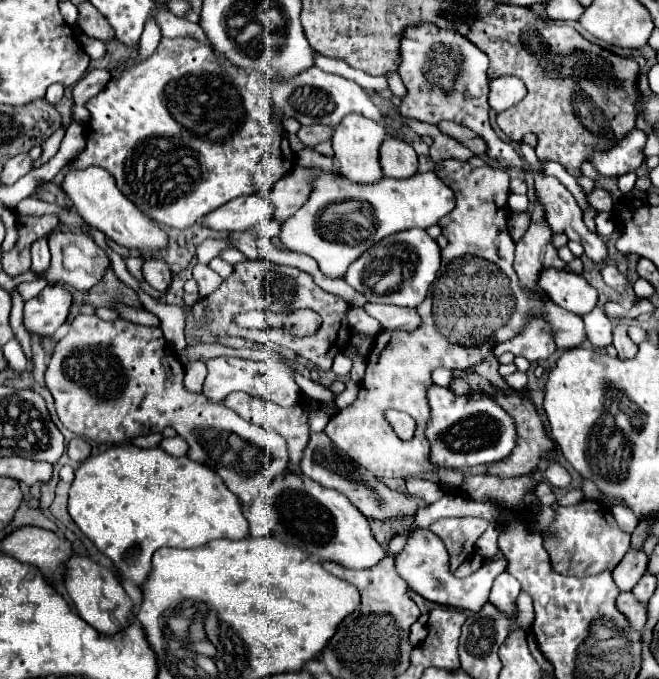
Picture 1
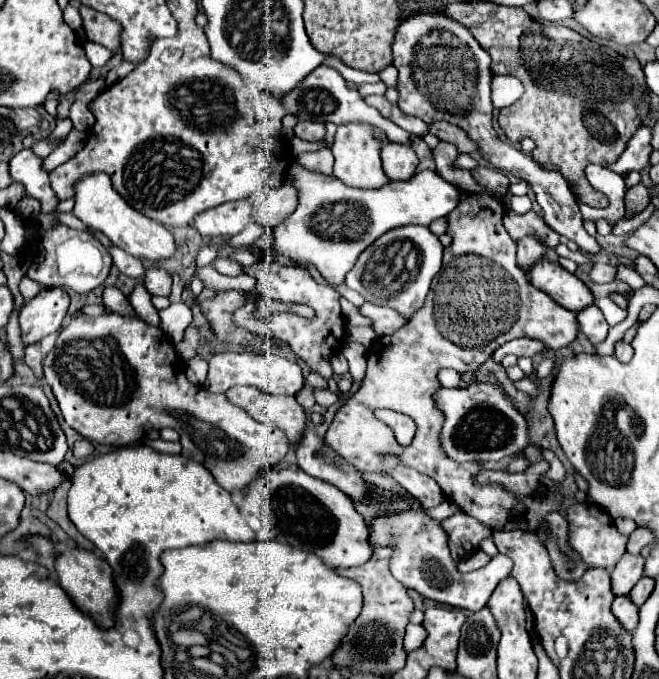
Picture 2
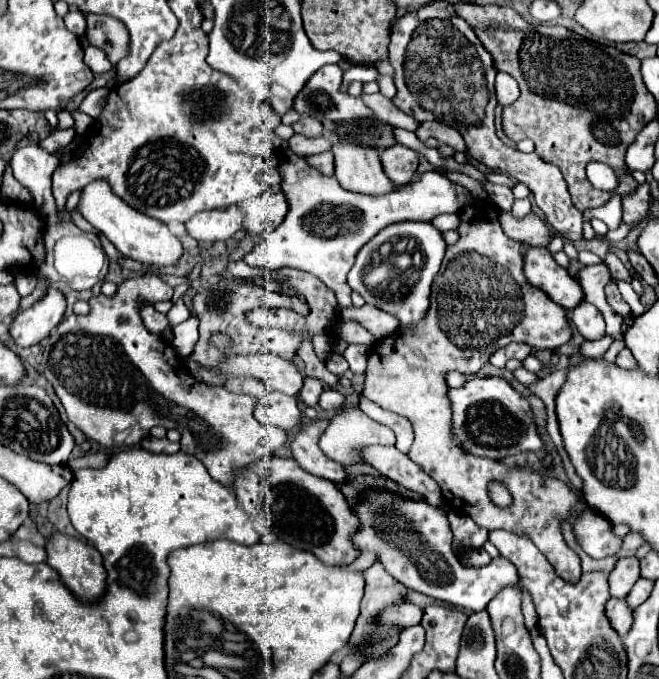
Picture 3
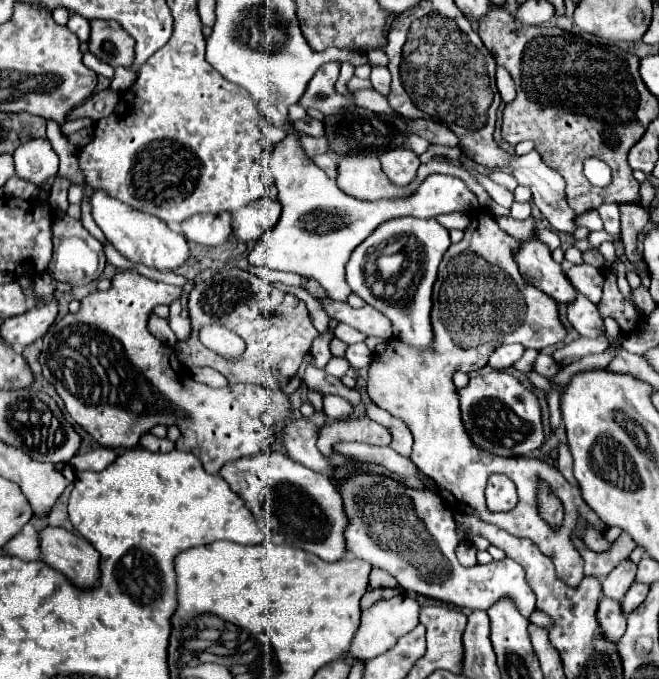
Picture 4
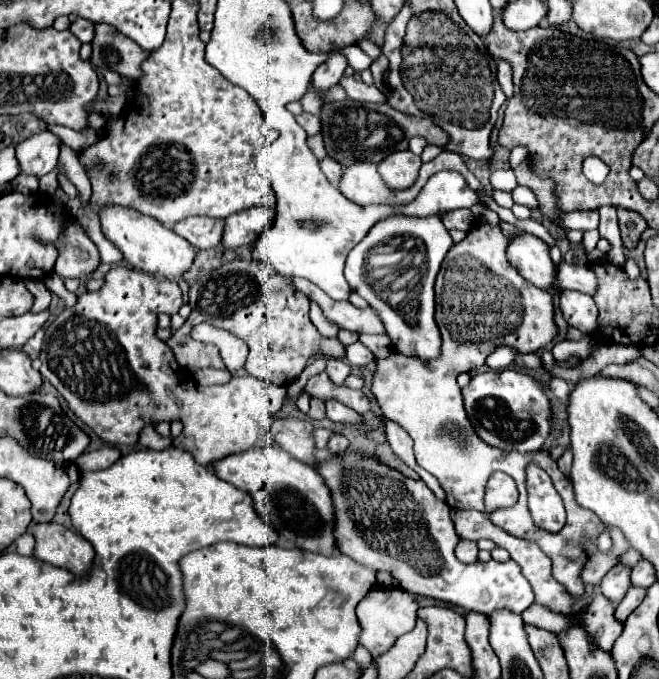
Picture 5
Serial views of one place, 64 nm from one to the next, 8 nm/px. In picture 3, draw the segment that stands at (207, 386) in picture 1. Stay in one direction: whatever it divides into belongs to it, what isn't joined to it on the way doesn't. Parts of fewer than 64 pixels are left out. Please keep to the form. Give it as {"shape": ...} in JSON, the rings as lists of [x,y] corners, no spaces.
{"shape":[[[250,354],[250,356],[234,356],[228,362],[222,362],[220,368],[214,368],[218,374],[226,376],[252,376],[260,378],[274,390],[280,390],[288,396],[294,396],[302,388],[302,374],[298,368],[274,354]]]}

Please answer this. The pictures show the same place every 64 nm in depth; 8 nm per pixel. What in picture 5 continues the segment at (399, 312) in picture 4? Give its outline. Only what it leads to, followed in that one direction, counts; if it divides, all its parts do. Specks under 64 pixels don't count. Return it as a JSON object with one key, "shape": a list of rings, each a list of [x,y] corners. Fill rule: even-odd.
{"shape":[[[396,214],[376,222],[370,228],[370,234],[366,234],[366,238],[348,254],[344,274],[350,288],[376,310],[394,344],[394,350],[404,356],[414,356],[424,362],[440,356],[442,334],[434,320],[434,280],[452,244],[454,242],[442,224],[442,214],[424,218]],[[396,240],[400,244],[396,248],[402,252],[402,260],[398,264],[402,270],[368,270],[370,250]]]}

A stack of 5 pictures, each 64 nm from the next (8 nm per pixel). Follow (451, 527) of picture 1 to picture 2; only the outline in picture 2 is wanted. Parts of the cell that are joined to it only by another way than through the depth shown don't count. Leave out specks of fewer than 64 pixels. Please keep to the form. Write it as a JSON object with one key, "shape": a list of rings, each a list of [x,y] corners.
{"shape":[[[456,512],[454,516],[446,518],[442,526],[448,532],[448,546],[456,562],[472,554],[480,546],[480,542],[492,534],[488,526],[482,526],[478,520],[470,518],[464,512]]]}

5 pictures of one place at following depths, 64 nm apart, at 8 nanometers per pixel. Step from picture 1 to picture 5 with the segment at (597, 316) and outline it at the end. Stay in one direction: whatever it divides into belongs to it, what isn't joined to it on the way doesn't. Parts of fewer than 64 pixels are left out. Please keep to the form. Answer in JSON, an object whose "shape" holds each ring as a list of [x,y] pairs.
{"shape":[[[564,290],[560,294],[560,310],[564,314],[564,320],[582,330],[584,334],[590,334],[596,328],[596,304],[590,294],[584,292],[574,292],[574,290]]]}

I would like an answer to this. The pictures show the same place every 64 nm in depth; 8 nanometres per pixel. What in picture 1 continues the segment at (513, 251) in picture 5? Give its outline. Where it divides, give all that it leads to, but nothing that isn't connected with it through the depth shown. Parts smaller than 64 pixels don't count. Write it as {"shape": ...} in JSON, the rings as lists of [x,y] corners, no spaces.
{"shape":[[[544,268],[536,284],[552,302],[580,316],[588,314],[598,300],[598,292],[580,274],[572,274],[568,270]]]}

